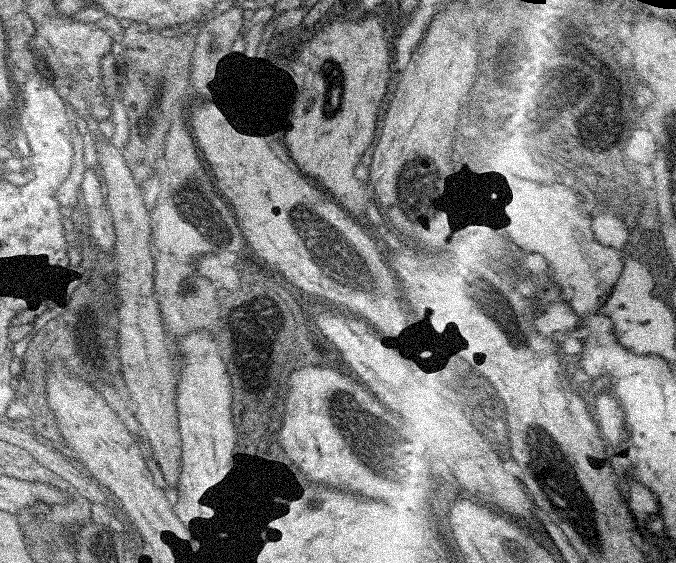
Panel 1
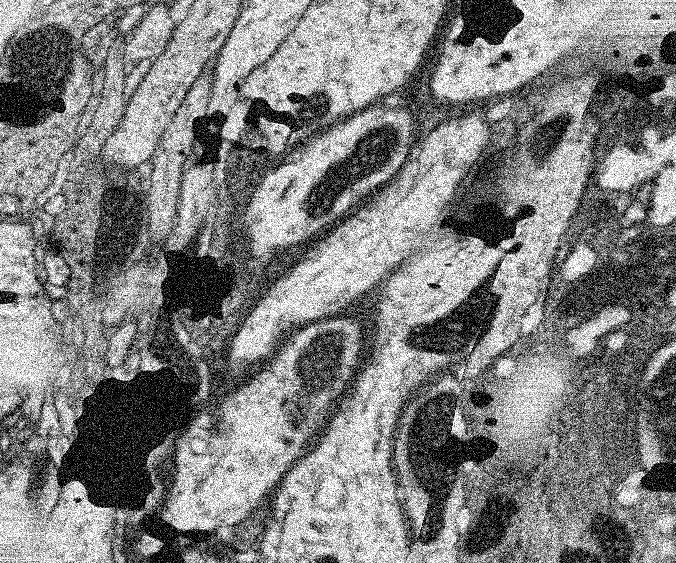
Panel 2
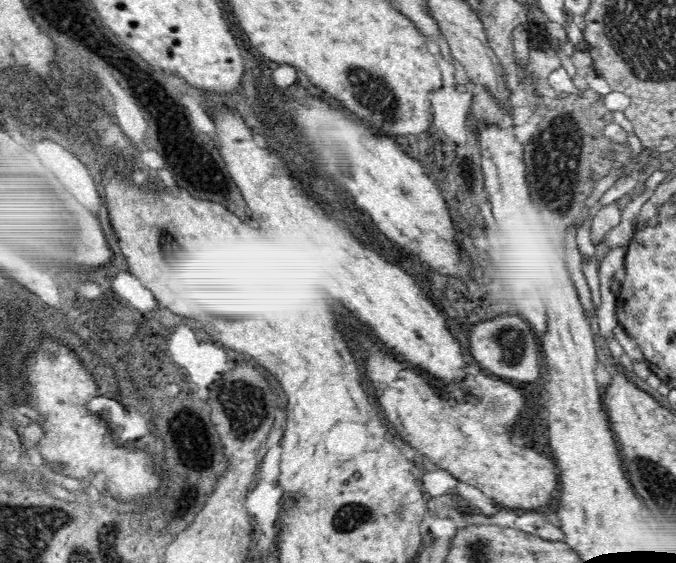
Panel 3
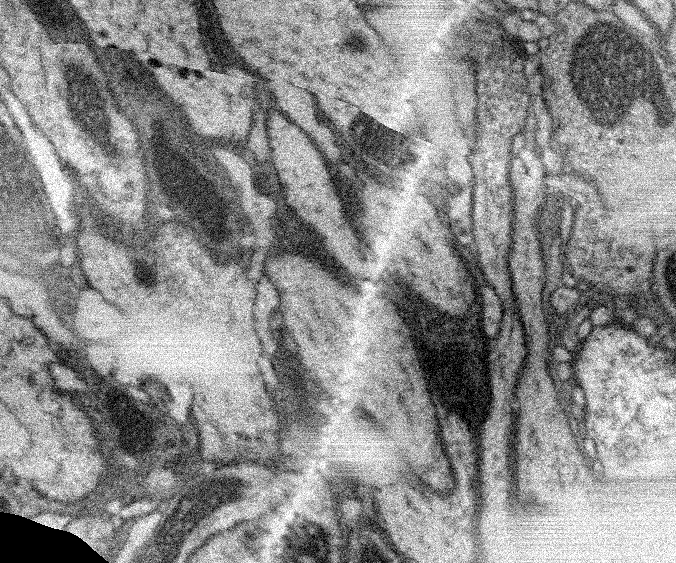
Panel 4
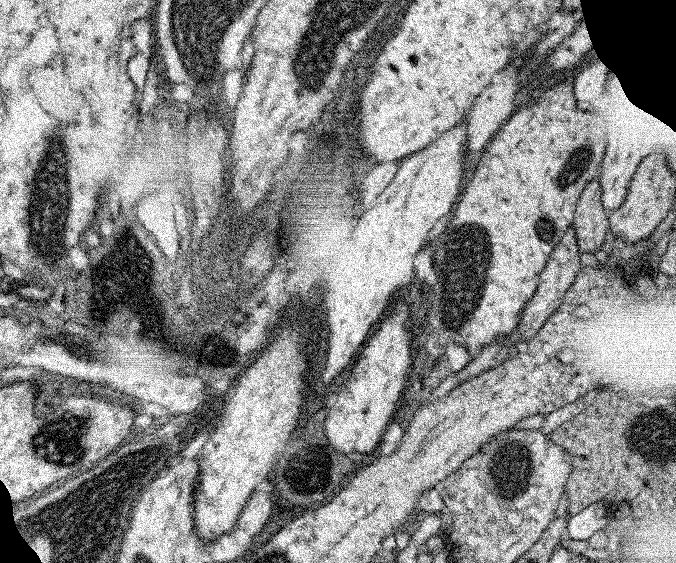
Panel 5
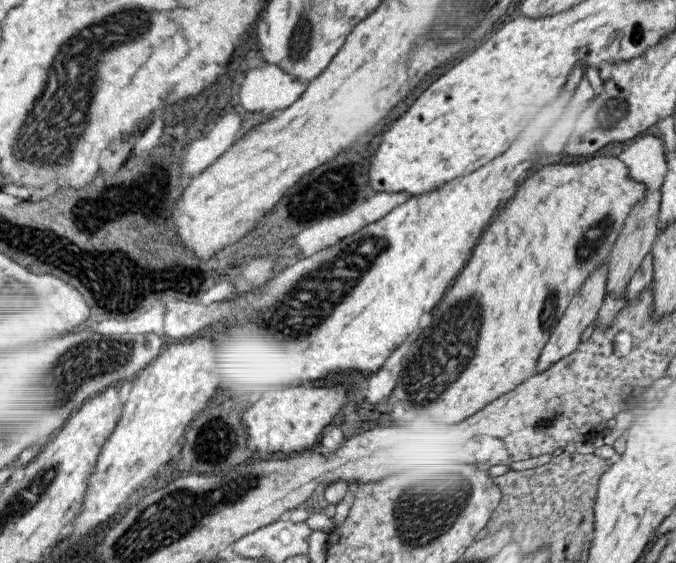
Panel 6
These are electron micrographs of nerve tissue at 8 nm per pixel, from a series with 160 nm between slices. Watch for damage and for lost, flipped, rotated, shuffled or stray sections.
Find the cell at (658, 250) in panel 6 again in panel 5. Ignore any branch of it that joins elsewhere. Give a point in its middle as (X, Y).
(631, 225)

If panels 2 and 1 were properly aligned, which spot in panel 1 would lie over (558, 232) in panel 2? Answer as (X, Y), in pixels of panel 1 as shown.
(592, 421)

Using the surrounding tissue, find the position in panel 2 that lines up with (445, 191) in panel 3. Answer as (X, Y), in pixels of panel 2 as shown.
(220, 227)

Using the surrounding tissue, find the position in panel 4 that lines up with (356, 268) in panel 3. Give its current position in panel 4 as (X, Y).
(313, 274)

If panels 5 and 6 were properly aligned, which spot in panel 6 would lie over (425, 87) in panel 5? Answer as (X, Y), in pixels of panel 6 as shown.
(480, 118)

